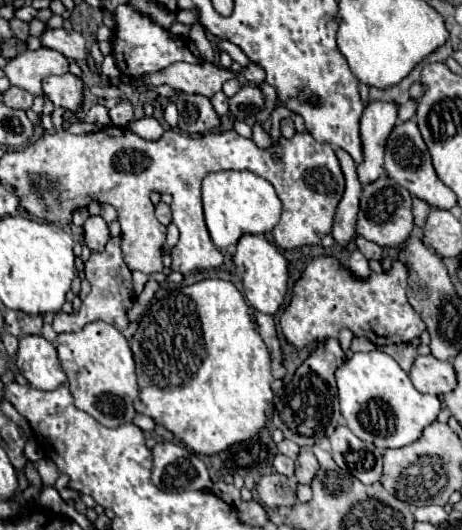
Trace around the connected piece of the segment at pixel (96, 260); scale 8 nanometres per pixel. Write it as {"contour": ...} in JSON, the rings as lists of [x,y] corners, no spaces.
{"contour":[[[109,236],[109,242],[103,252],[91,252],[91,256],[85,262],[85,278],[91,284],[91,292],[83,298],[81,308],[76,314],[57,312],[52,322],[55,332],[79,332],[85,324],[93,320],[103,320],[117,330],[125,330],[129,326],[129,310],[135,304],[135,290],[133,290],[133,278],[131,270],[125,262],[123,250],[121,250],[121,236]]]}

